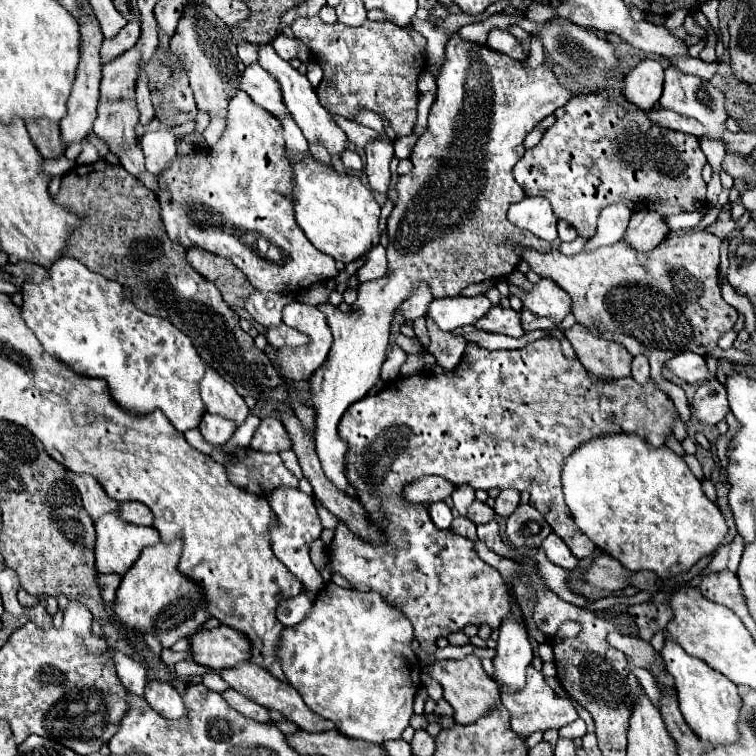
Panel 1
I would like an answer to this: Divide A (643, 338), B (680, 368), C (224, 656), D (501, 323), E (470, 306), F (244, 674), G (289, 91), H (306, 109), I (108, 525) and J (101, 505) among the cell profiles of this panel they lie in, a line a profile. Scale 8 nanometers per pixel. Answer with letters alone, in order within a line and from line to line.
A
B
C
D
E
F
G H
I
J

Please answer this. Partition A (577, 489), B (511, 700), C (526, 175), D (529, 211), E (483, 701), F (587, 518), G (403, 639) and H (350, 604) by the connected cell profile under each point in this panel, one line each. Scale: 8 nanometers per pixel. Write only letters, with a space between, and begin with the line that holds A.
A F
B
C
D
E
G H

